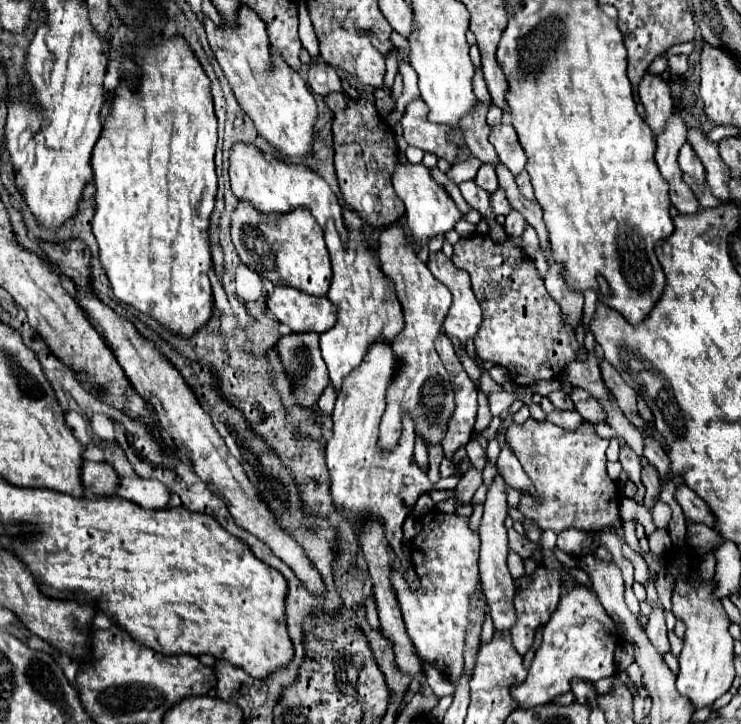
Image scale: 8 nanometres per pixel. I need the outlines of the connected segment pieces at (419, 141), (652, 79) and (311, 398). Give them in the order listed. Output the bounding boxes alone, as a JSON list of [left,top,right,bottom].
[[400,100,458,160],[638,74,672,136],[276,334,328,406]]

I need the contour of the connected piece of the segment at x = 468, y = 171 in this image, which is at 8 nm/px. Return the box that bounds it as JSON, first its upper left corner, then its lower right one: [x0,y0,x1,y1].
[448,156,482,184]

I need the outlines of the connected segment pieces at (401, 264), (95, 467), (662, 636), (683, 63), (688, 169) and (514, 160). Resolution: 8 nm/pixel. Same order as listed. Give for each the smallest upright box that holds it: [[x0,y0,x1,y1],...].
[[378,222,454,450],[82,462,118,496],[646,608,670,656],[668,54,688,75],[678,142,704,182],[490,124,526,176]]

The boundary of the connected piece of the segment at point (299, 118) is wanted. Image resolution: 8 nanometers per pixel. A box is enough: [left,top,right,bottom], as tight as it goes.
[204,6,316,158]

